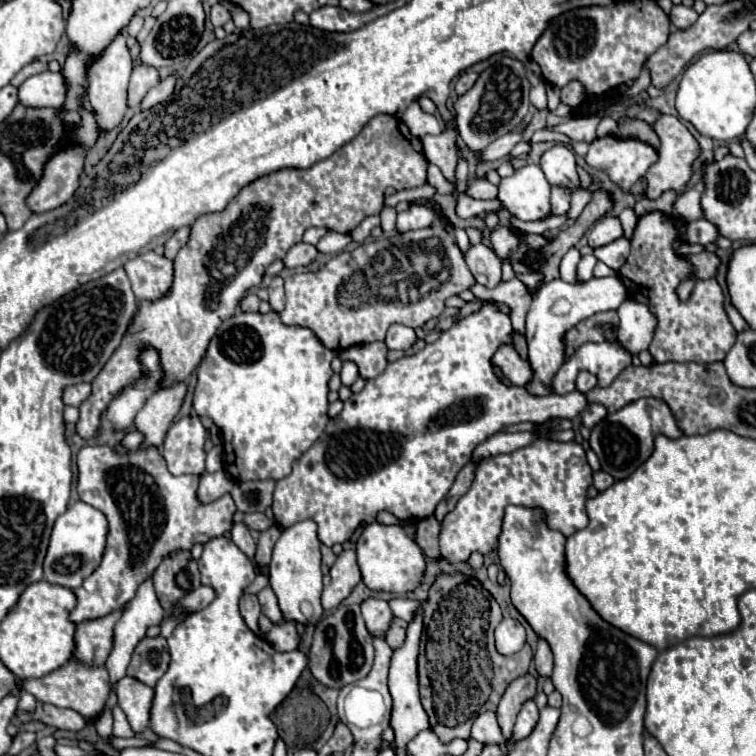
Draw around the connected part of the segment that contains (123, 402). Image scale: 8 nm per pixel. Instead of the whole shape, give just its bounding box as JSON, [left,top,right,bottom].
[103,350,161,430]

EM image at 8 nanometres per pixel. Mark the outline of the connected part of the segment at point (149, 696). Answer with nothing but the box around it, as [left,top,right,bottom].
[115,676,153,732]

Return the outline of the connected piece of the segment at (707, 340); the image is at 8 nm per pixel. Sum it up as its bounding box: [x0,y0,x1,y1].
[593,212,735,362]

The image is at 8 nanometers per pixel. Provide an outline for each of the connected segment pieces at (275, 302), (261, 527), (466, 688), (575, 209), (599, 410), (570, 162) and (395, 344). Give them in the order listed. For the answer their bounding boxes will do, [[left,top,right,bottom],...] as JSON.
[[269,276,285,312],[241,512,275,532],[419,572,533,744],[569,190,593,218],[581,404,607,430],[539,144,579,190],[385,324,415,350]]

